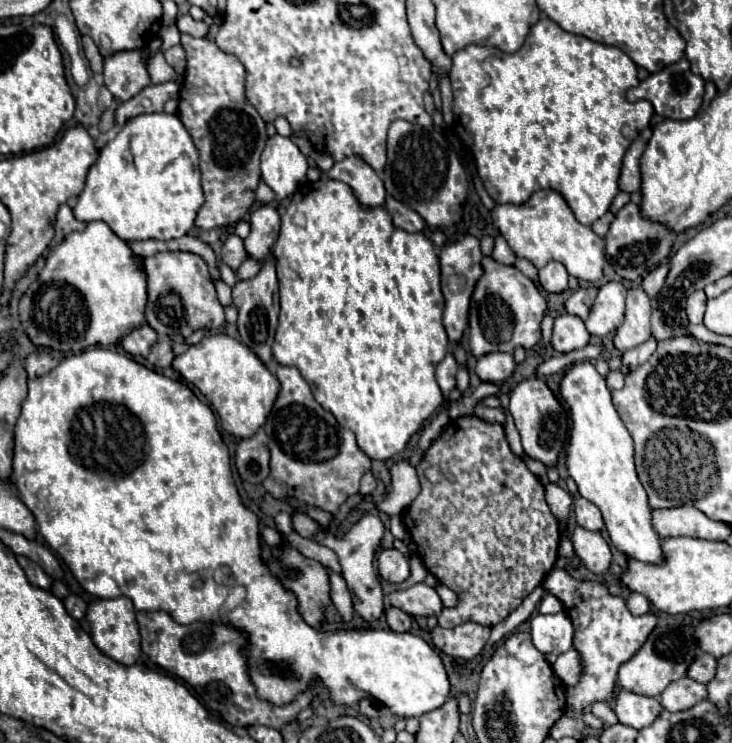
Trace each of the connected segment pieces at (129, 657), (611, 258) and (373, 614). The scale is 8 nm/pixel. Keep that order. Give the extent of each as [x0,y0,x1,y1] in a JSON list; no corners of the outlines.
[[87,597,141,665],[605,203,673,281],[315,513,385,621]]

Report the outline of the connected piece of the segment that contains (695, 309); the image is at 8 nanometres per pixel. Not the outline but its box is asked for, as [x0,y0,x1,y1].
[687,291,707,325]

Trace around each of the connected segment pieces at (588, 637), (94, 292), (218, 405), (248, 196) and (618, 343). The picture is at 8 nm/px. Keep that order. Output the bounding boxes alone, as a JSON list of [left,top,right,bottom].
[[545,569,657,713],[19,221,147,353],[171,333,279,437],[177,33,267,229],[613,289,651,351]]

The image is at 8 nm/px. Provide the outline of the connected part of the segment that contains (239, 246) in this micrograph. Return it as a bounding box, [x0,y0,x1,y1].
[223,235,247,271]

